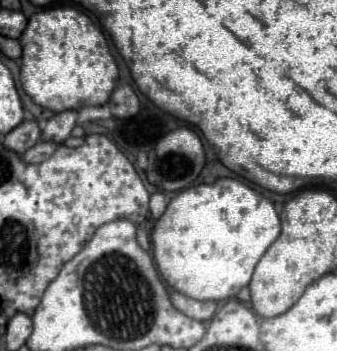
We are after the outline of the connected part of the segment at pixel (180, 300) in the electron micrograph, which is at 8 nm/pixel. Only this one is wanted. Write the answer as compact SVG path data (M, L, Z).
M172 292L172 304L174 308L178 308L182 314L194 318L194 320L210 320L216 312L216 302L200 302L200 300L192 300L180 292Z

